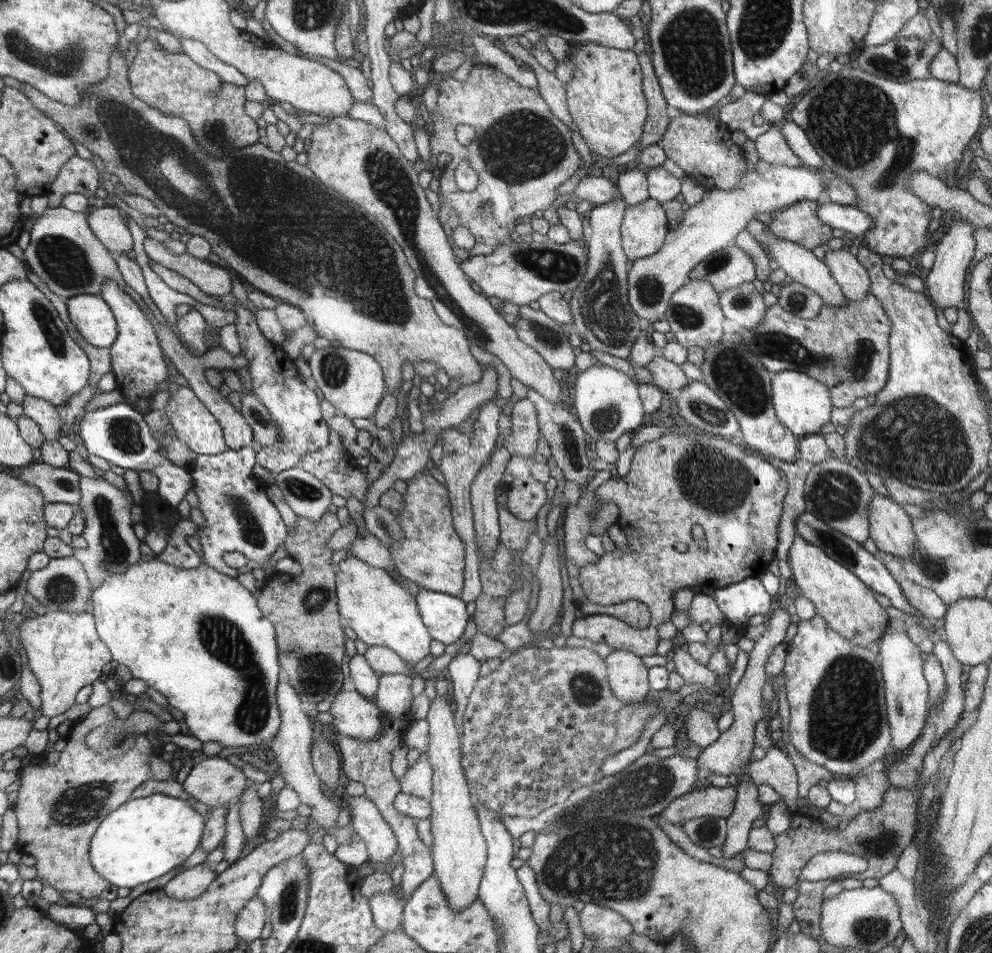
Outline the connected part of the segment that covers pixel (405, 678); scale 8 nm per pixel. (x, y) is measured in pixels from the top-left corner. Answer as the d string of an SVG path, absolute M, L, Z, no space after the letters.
M407 673L379 675L375 706L383 715L398 717L406 713L411 705L412 678Z

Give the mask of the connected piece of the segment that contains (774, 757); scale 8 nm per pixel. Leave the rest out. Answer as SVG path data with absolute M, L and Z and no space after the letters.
M772 744L760 760L750 761L744 774L756 787L771 786L783 804L797 813L798 778L791 759L787 758L782 749L773 747Z

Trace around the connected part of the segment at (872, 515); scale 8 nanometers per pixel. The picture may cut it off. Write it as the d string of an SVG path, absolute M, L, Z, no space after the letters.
M874 493L868 506L868 537L877 549L897 559L914 552L916 534L911 519L891 498Z

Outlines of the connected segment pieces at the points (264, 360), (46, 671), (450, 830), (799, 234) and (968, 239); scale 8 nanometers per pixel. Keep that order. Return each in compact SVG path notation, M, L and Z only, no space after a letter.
M232 295L227 299L234 306L234 325L240 342L240 355L247 360L247 369L252 380L250 389L280 428L280 442L273 446L259 447L256 463L271 473L278 473L297 466L304 454L320 449L328 443L329 427L319 410L321 398L317 390L308 389L301 382L293 362L285 356L281 347L263 337L249 311L241 307Z
M47 611L37 618L28 618L19 630L30 667L42 686L42 714L49 719L71 710L75 706L77 696L81 693L82 688L93 684L96 680L103 679L105 666L114 660L112 650L100 638L93 611L80 612L79 614L76 612Z
M436 695L430 700L429 710L424 716L428 722L428 745L426 755L432 768L432 795L429 798L431 806L430 822L431 836L433 838L432 874L440 883L440 889L444 891L449 910L459 912L468 908L477 898L477 888L480 888L482 881L481 874L484 874L485 864L485 840L481 836L480 821L473 807L473 798L468 788L467 779L464 777L464 767L459 766L459 733L456 722L453 722L453 712L449 710L447 698Z
M801 200L773 212L773 218L765 224L775 238L794 242L812 250L832 237L833 228L817 219L817 201Z
M965 221L953 222L953 225L949 228L948 232L943 235L941 241L936 246L934 252L934 263L929 268L924 282L924 292L928 296L928 299L938 309L944 308L961 308L963 304L963 280L965 280L965 274L967 274L967 268L971 264L971 256L973 256L973 246L976 246L975 238L972 237L973 227L971 223L965 223Z

